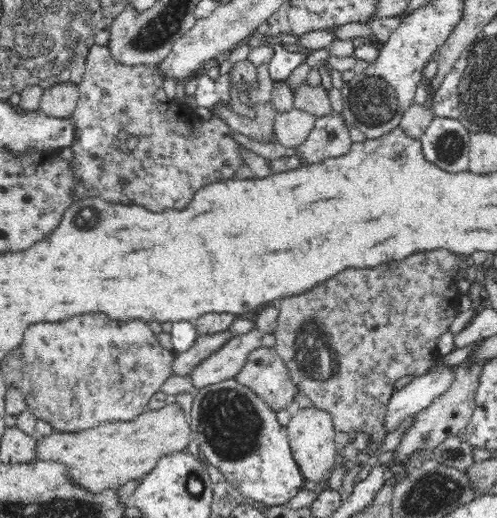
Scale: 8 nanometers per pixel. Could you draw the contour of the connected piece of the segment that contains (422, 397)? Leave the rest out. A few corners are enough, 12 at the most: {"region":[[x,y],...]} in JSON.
{"region":[[451,367],[418,375],[385,406],[385,434],[449,388]]}

